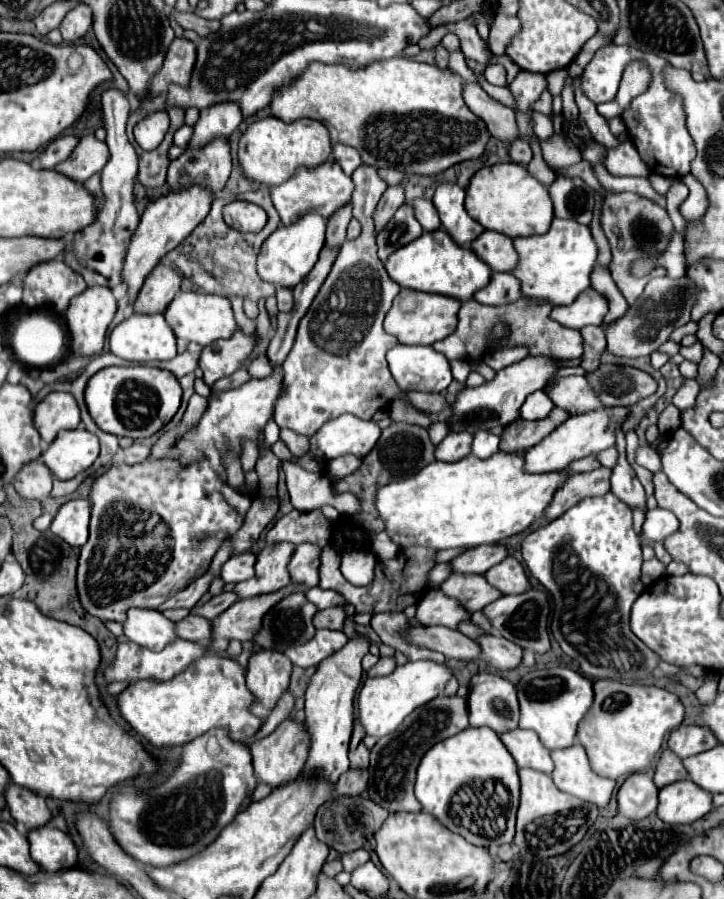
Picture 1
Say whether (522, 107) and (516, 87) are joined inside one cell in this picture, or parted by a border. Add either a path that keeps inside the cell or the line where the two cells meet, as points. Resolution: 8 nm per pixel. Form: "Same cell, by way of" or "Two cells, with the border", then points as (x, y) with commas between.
Same cell, by way of (526, 89)

